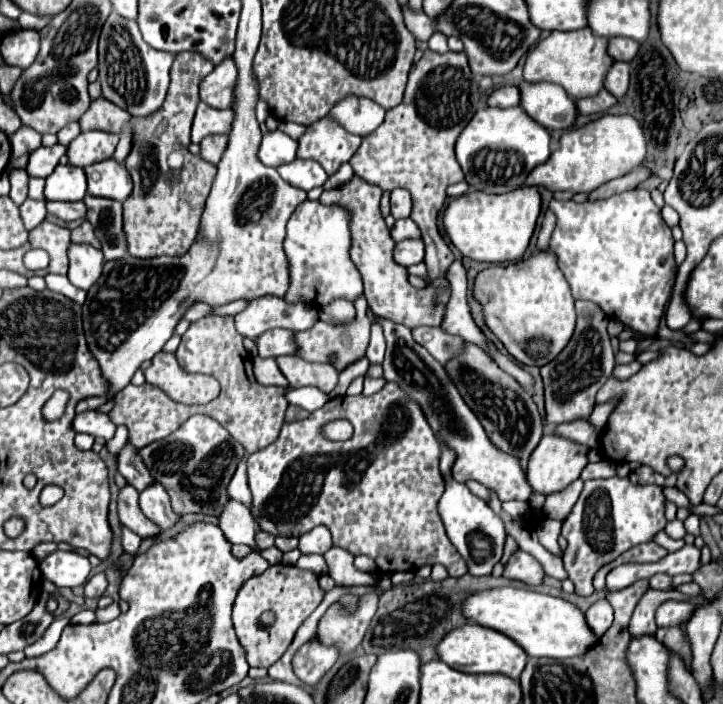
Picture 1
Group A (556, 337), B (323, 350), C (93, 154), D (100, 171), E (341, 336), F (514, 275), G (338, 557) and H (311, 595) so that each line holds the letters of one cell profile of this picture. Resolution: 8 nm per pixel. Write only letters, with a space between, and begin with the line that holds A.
A F
B E
C
D
G
H

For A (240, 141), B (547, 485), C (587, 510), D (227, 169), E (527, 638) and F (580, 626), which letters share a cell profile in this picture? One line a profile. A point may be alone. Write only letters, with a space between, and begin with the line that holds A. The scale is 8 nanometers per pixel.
A D
B
C
E F

